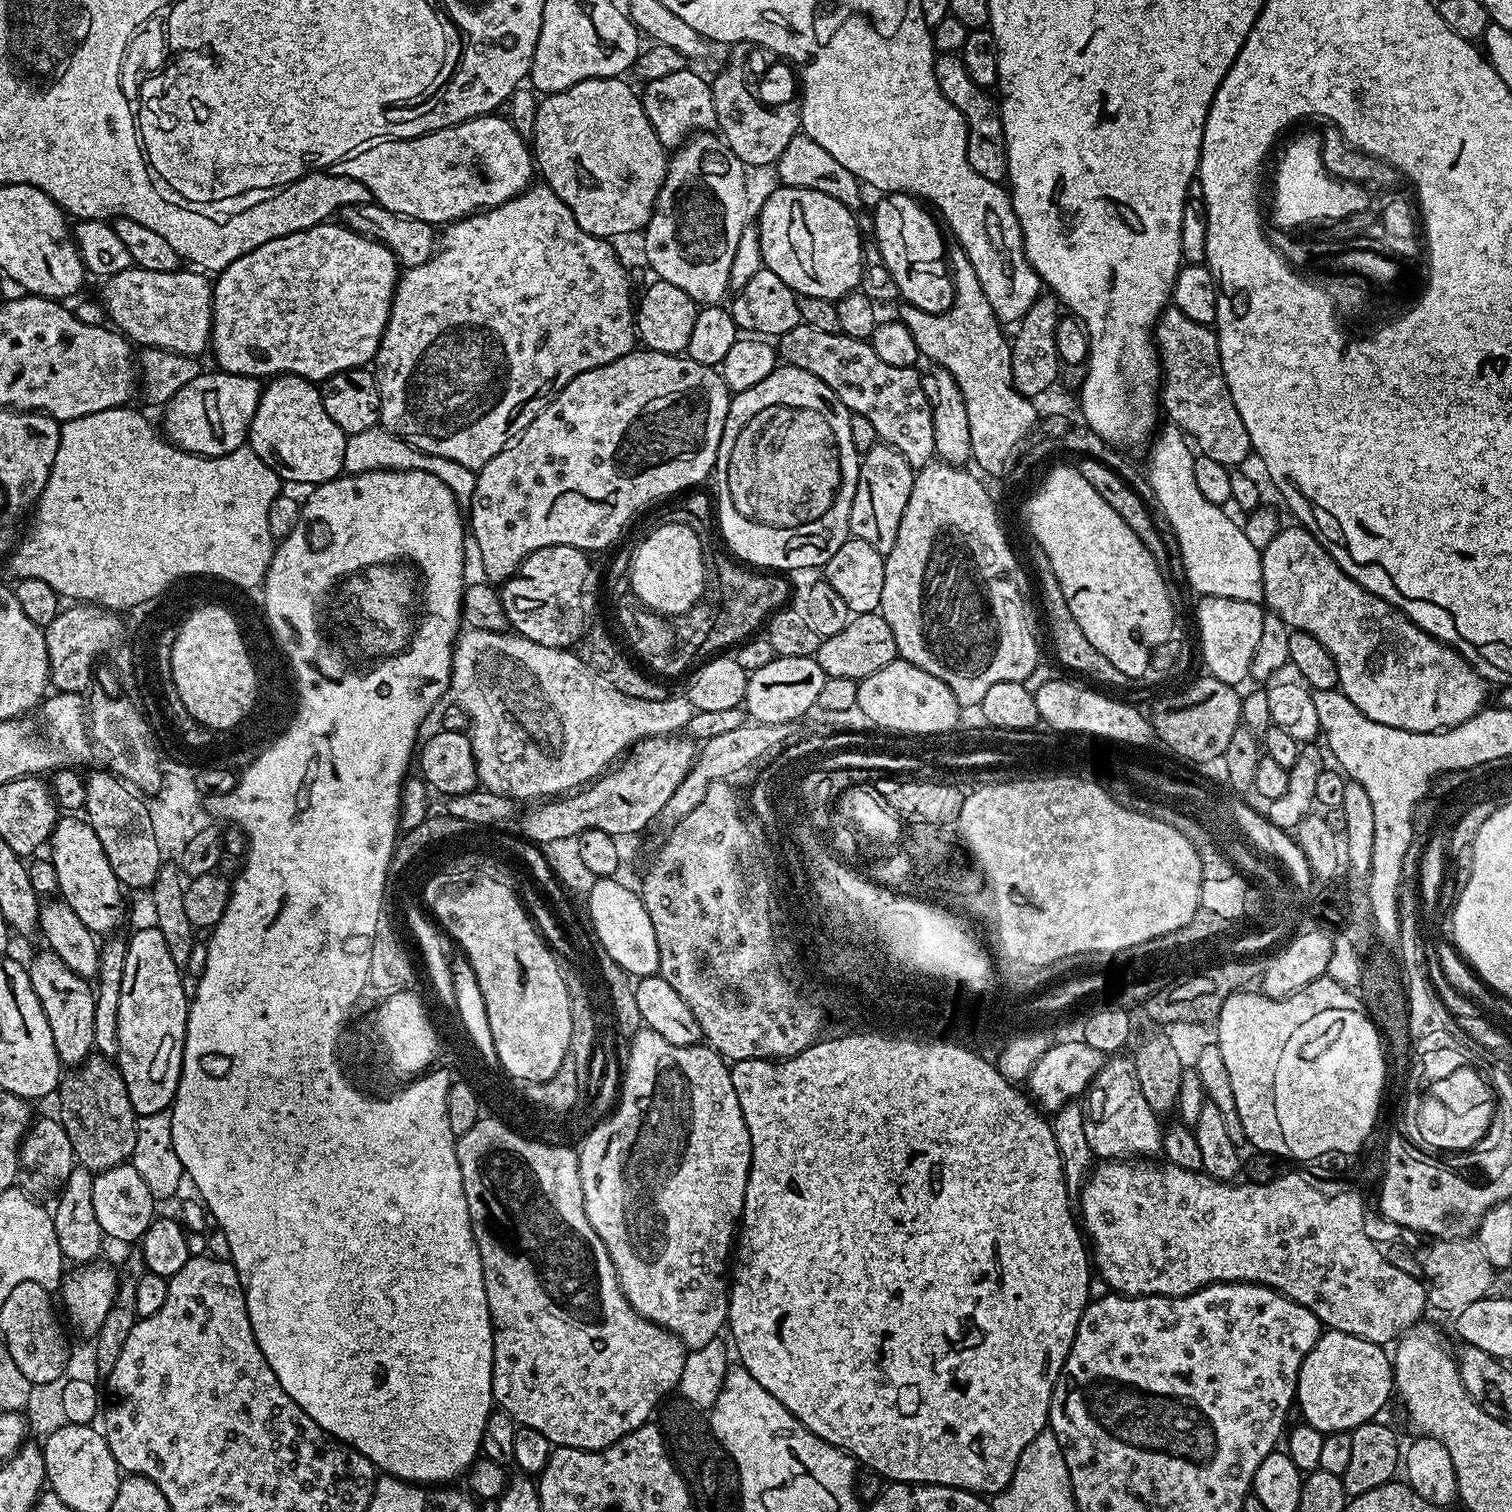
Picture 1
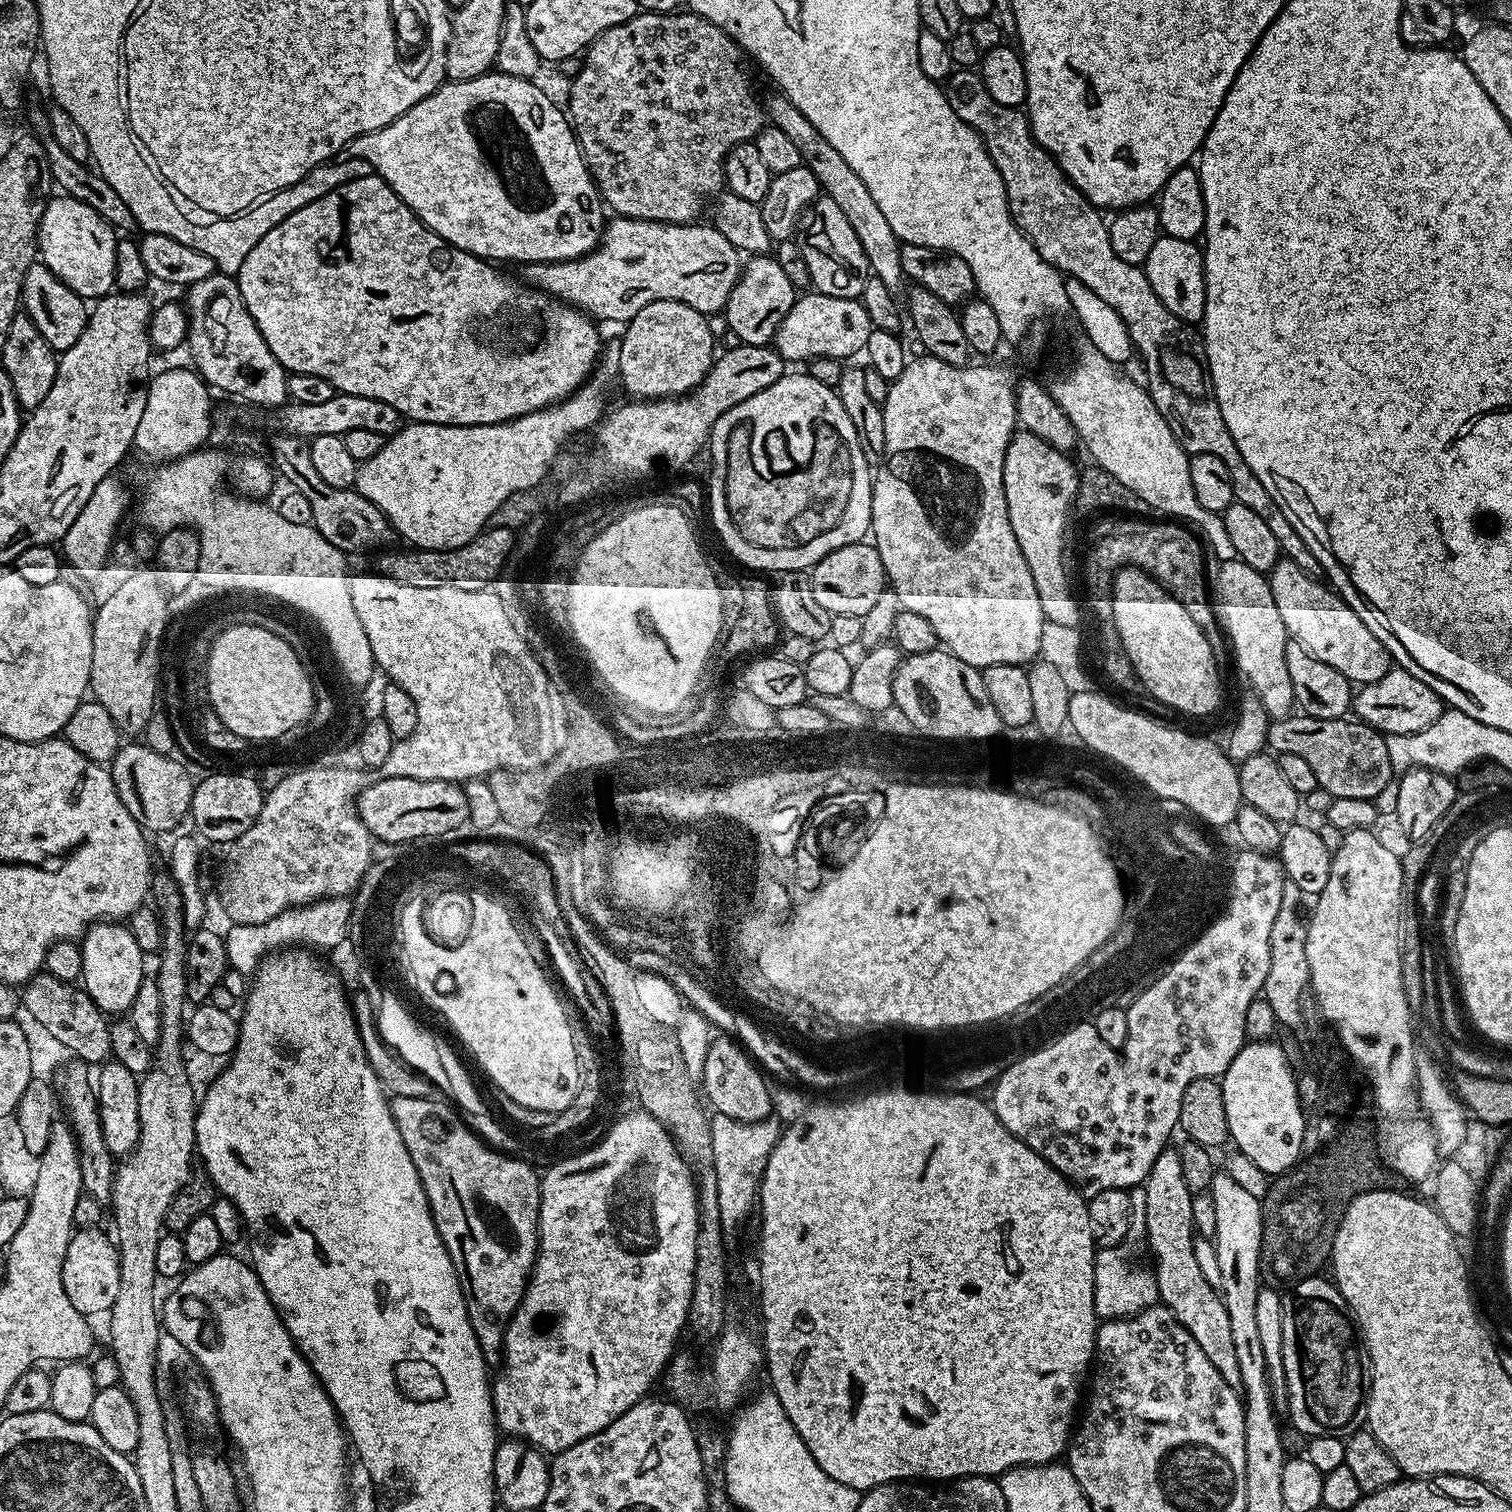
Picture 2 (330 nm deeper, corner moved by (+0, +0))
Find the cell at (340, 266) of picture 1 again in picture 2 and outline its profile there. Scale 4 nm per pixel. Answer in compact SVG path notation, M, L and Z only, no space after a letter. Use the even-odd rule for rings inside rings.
M375 174L366 178L354 178L354 182L346 182L342 186L338 186L334 190L330 190L330 194L320 196L318 202L310 202L310 206L302 206L302 210L297 210L295 214L290 214L290 218L280 220L278 226L274 226L270 230L270 234L266 234L266 238L262 238L262 242L258 242L258 246L254 246L254 250L250 250L246 254L246 262L242 262L238 273L238 283L240 293L246 302L246 310L250 310L250 318L254 318L254 322L258 326L258 330L262 334L262 338L266 338L266 346L270 346L270 354L274 354L274 358L278 358L278 362L283 366L285 372L291 374L314 374L317 378L326 378L326 382L330 382L330 386L337 392L346 394L358 394L362 398L378 398L378 402L387 402L389 406L394 406L394 410L398 410L405 421L415 422L418 424L453 424L454 426L478 426L479 424L501 424L507 420L516 420L519 416L530 414L534 410L542 410L550 408L554 404L560 403L561 400L572 395L573 392L579 390L584 384L584 379L592 372L593 366L600 358L600 349L602 347L602 335L597 325L594 323L591 316L583 313L578 308L572 307L570 304L561 304L560 301L552 299L550 296L545 296L543 292L529 290L519 279L507 276L504 272L499 272L499 267L493 266L489 261L482 260L480 257L470 254L466 250L458 250L452 244L447 244L438 234L431 232L419 218L414 215L406 206L406 202L402 202L402 198L398 198L398 194L394 194L394 190L390 190L390 186L386 181ZM532 315L540 316L540 324L544 327L544 333L541 334L540 340L544 344L536 344L532 348L532 352L528 348L520 348L517 352L511 352L508 348L499 348L496 344L491 344L488 340L480 340L480 324L484 324L487 320L496 320L501 316L502 319L516 320L521 316L522 319L528 320Z

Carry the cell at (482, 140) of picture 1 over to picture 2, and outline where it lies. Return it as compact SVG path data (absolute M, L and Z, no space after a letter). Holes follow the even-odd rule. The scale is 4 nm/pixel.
M489 70L483 76L475 76L469 80L449 80L438 90L434 90L434 94L409 103L406 114L382 126L382 130L367 132L358 139L350 141L346 145L346 152L349 157L357 156L370 162L373 173L388 183L390 190L394 190L394 194L398 194L398 198L406 202L410 211L431 232L441 236L447 244L452 244L458 250L466 250L482 260L489 262L516 260L517 265L573 260L591 252L600 243L600 235L604 233L606 215L604 216L605 209L602 207L600 193L597 192L596 183L592 181L592 176L588 173L588 167L584 165L580 144L576 140L572 125L568 123L565 109L550 102L531 79L511 77L510 74L499 70Z

